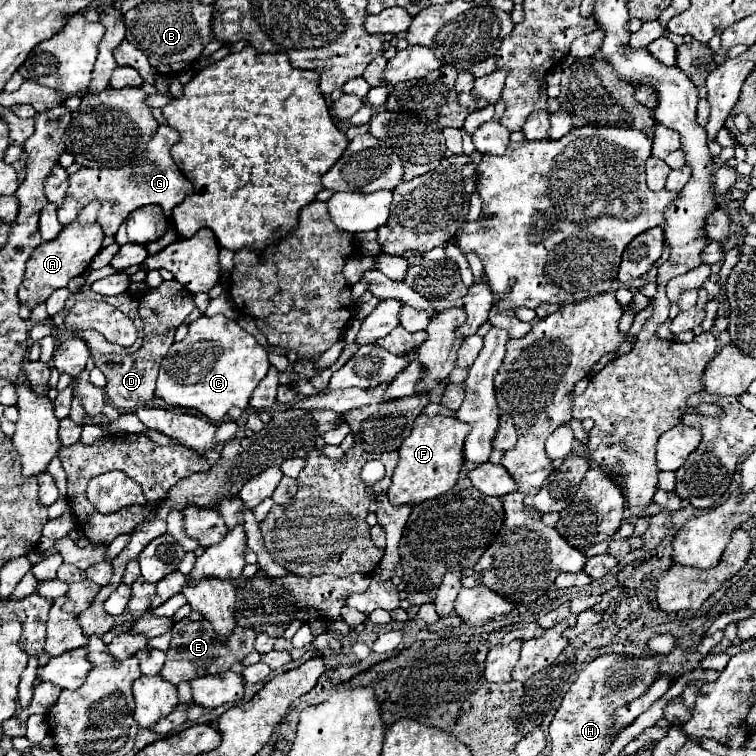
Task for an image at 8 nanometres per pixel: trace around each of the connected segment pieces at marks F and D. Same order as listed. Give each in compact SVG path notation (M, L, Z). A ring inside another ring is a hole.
M425 416L415 418L411 434L403 440L399 448L399 464L393 472L393 482L387 492L389 502L399 504L419 504L449 492L459 478L463 466L463 442L471 426L457 418L445 416Z
M175 280L163 282L161 286L157 286L153 290L147 290L141 296L139 316L143 320L143 330L145 330L141 348L135 354L107 358L105 366L101 364L103 358L97 360L97 368L101 368L101 372L107 378L105 394L115 408L121 408L125 412L133 412L135 408L143 406L155 394L155 380L157 380L157 374L159 374L161 360L167 354L169 346L173 344L177 326L185 322L185 318L193 312L193 308L195 308L193 296L187 290L183 290L183 286Z

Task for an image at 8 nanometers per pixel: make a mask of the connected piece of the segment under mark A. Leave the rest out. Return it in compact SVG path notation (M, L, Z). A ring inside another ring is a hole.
M93 200L89 202L79 214L77 218L67 224L57 238L45 242L45 244L39 244L33 254L29 256L27 260L27 270L25 270L25 278L19 286L19 302L27 304L29 308L37 306L37 304L43 304L57 288L65 288L67 282L75 276L81 276L85 272L85 268L91 264L93 256L101 250L101 244L103 244L103 230L101 226L97 224L97 212L101 208L101 202L99 200Z

